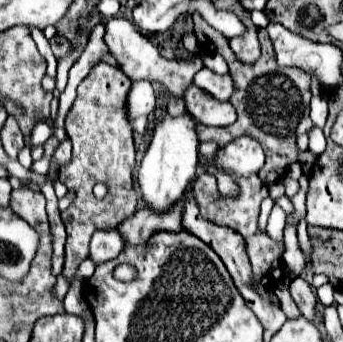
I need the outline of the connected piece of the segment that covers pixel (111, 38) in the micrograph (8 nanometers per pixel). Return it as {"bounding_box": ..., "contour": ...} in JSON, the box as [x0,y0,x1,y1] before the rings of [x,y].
{"bounding_box":[105,17,203,98],"contour":[[[113,17],[107,21],[107,35],[105,35],[105,43],[111,49],[111,55],[115,55],[115,59],[119,61],[119,67],[123,69],[123,73],[131,79],[131,81],[139,81],[139,79],[147,79],[147,81],[157,81],[163,83],[170,93],[182,98],[186,89],[193,83],[193,75],[203,69],[203,61],[197,57],[193,61],[169,61],[165,57],[159,55],[157,47],[137,31],[137,27],[121,17]]]}

